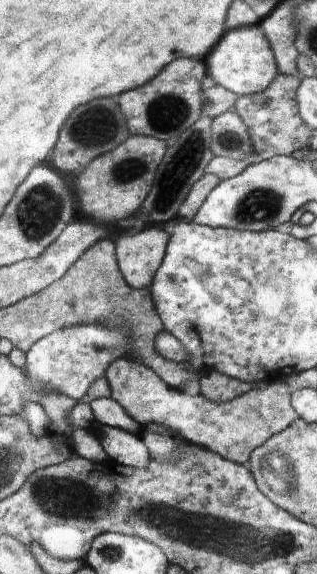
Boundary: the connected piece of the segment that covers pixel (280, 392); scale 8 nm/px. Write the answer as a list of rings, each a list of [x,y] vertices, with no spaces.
[[[129,356],[117,359],[106,375],[109,377],[113,398],[117,399],[129,411],[129,415],[135,417],[143,426],[151,423],[163,425],[163,427],[167,427],[167,429],[179,433],[184,439],[191,441],[191,444],[209,449],[221,458],[241,465],[248,464],[251,452],[266,444],[277,433],[290,428],[299,419],[298,411],[293,407],[293,399],[290,398],[290,390],[287,389],[285,383],[280,383],[277,380],[267,384],[266,387],[259,387],[243,393],[243,395],[237,395],[231,401],[209,401],[201,394],[191,397],[183,391],[172,388],[163,382],[155,369]]]

